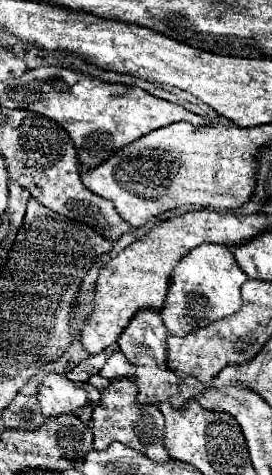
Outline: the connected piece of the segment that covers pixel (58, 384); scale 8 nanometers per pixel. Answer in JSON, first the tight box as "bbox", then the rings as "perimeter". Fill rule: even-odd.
{"bbox":[38,373,88,417],"perimeter":[[[50,373],[38,385],[38,405],[44,417],[56,417],[88,403],[88,393],[60,373]]]}

